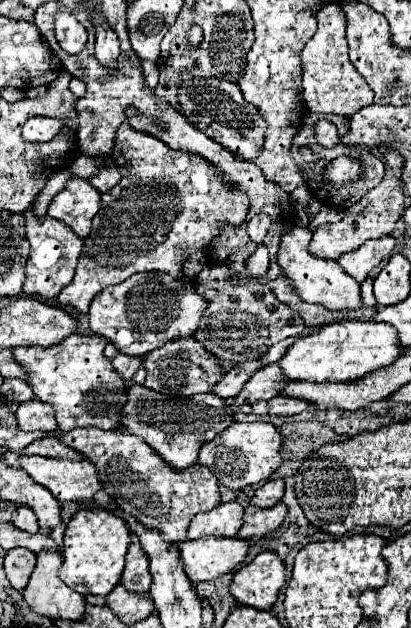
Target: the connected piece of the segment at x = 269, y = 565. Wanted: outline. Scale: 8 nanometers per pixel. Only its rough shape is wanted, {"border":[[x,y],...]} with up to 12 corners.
{"border":[[262,551],[234,573],[230,593],[240,605],[268,611],[286,569]]}

